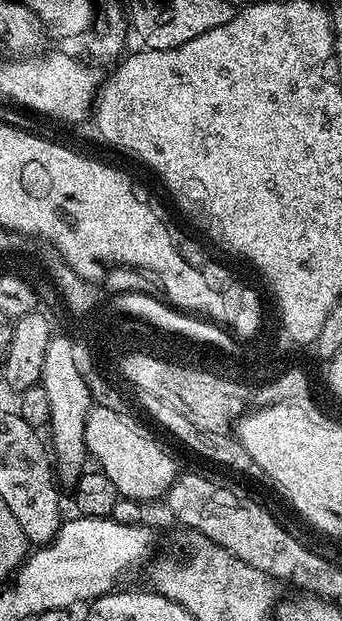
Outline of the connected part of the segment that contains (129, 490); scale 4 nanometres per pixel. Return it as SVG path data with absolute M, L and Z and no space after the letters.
M94 406L84 426L86 451L98 463L95 465L100 471L112 478L112 486L116 486L119 497L139 502L161 501L178 479L180 469L177 462L130 419L127 414Z

